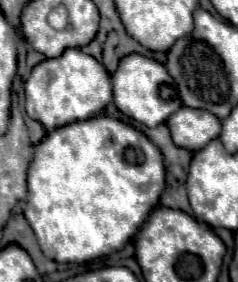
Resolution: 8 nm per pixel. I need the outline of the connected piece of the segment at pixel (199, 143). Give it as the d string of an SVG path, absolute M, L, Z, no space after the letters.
M180 107L180 111L172 113L168 127L174 143L190 151L198 151L220 135L220 119L210 111L192 107Z

